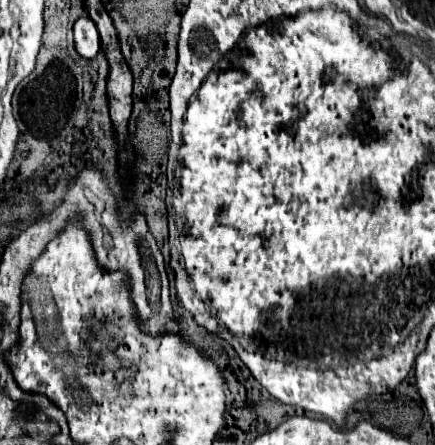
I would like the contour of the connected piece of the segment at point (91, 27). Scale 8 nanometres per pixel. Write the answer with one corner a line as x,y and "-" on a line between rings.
82,17
82,19
76,21
76,25
74,25
74,41
76,41
78,53
82,57
86,57
86,59
94,59
102,49
98,29
96,29
96,25
94,25
94,21
90,17

